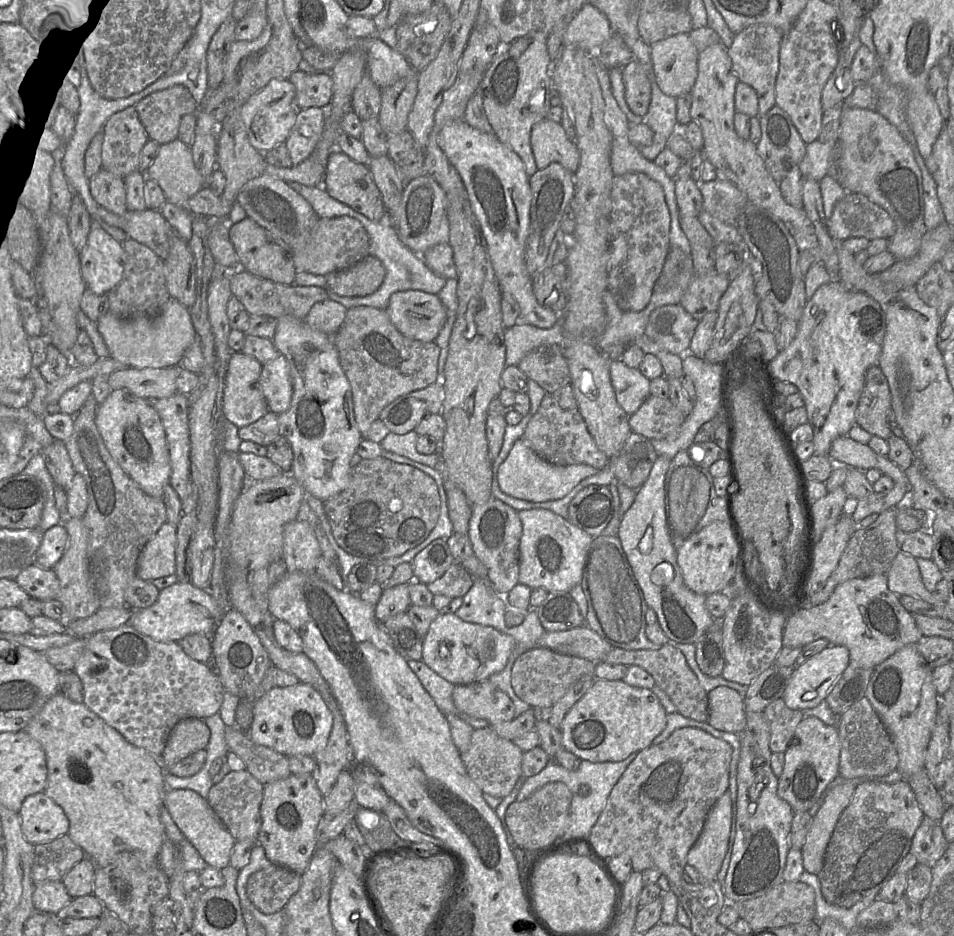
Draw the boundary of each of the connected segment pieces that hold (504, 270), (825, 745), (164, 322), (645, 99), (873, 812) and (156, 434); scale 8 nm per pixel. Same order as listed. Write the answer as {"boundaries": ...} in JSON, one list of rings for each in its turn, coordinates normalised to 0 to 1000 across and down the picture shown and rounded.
{"boundaries":[[[[487,128],[468,131],[459,142],[458,151],[487,200],[525,313],[536,315],[544,326],[542,345],[567,351],[580,349],[586,335],[564,324],[558,308],[558,294],[550,282],[558,208],[547,171],[518,142],[496,137]]],[[[843,766],[835,776],[822,809],[814,848],[831,866],[847,868],[868,838],[879,828],[881,791],[877,776],[868,776],[855,766]]],[[[178,316],[168,335],[126,340],[112,333],[102,344],[114,380],[135,393],[174,393],[190,389],[193,377],[205,362],[199,330]]],[[[661,65],[653,73],[655,109],[668,124],[676,124],[682,109],[682,89],[674,71]]],[[[920,831],[897,839],[891,859],[877,877],[864,913],[863,927],[856,935],[865,962],[891,970],[909,958],[919,958],[954,910],[957,894],[968,874],[969,869],[950,833],[929,837]]],[[[118,417],[111,427],[103,433],[100,452],[112,480],[131,505],[153,528],[170,532],[171,521],[178,514],[179,496],[173,457],[164,437],[155,431],[154,426],[144,424],[134,417]]]]}

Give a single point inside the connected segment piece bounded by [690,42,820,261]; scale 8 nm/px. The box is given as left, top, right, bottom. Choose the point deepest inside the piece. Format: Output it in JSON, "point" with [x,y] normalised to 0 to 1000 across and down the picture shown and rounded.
{"point":[771,171]}

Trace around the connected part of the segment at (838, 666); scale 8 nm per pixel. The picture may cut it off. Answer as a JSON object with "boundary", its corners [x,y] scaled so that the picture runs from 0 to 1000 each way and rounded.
{"boundary":[[[869,689],[860,698],[851,701],[840,712],[833,713],[820,744],[824,754],[830,759],[839,760],[856,755],[866,747],[875,729],[889,713],[890,707],[890,696],[886,690]]]}

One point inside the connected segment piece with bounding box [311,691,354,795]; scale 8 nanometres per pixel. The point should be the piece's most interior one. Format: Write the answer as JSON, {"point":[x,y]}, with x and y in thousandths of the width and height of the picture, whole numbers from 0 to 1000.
{"point":[353,806]}

